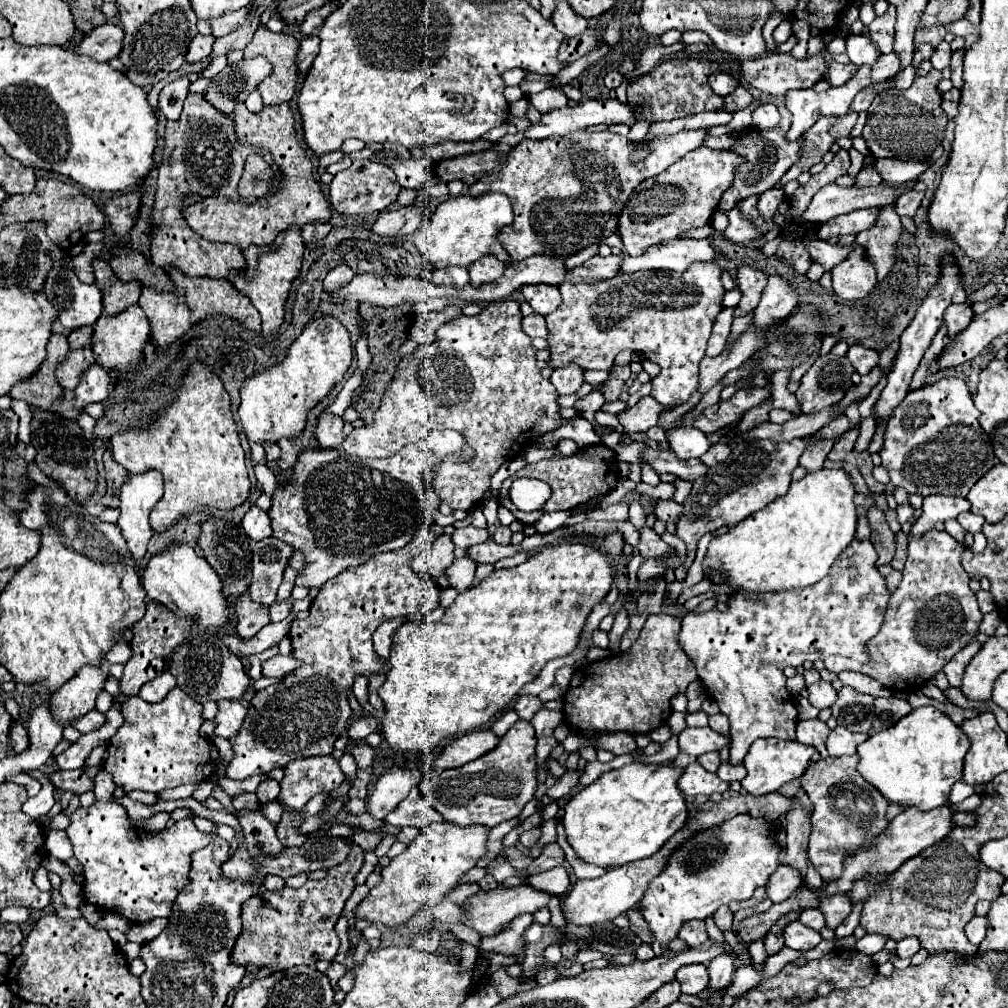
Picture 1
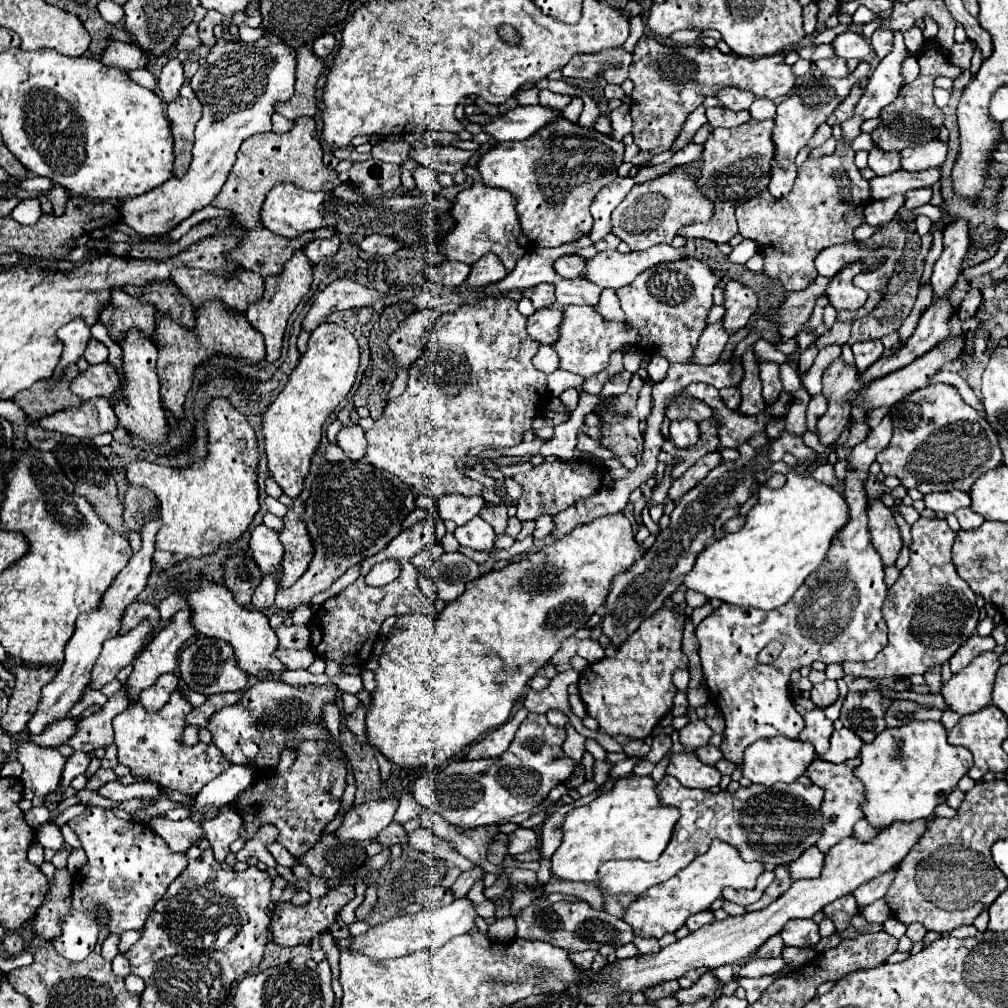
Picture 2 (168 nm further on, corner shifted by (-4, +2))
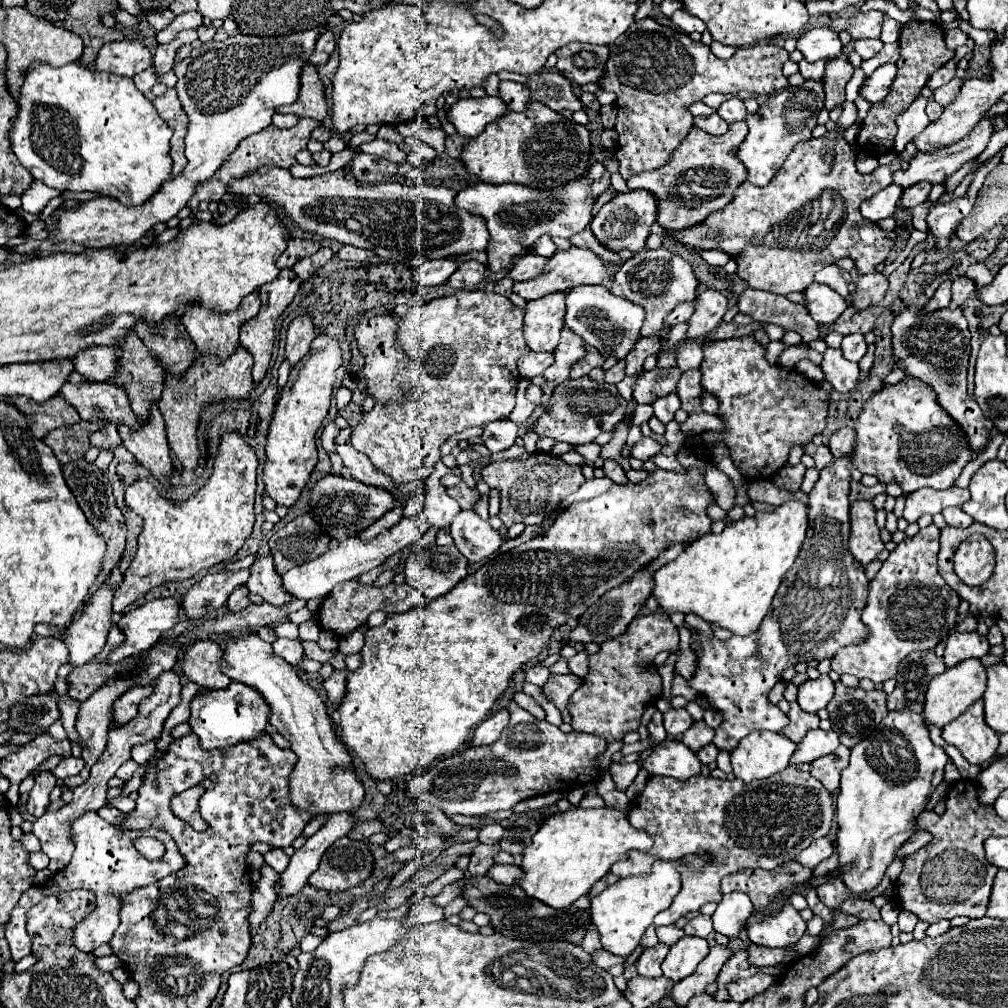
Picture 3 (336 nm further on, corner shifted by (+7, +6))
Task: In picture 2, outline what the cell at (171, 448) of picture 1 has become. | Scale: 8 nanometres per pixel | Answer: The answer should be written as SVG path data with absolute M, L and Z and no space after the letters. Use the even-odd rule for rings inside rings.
M221 396L211 398L203 416L207 432L207 456L201 462L185 468L169 468L149 460L131 460L125 466L127 480L135 486L153 490L161 502L163 526L157 532L153 556L153 562L161 570L187 556L205 556L221 542L239 538L259 510L255 472L259 450L253 428L247 424L245 416Z

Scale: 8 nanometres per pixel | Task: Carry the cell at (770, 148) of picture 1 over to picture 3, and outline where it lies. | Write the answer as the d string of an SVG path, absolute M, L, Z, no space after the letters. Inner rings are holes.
M744 120L734 122L722 136L710 136L700 128L692 128L666 166L632 176L628 180L628 188L648 190L656 196L658 200L656 222L664 230L684 230L696 226L710 212L722 210L732 200L736 188L746 180L746 168L736 158L736 150L740 142L744 142L746 134L748 126Z

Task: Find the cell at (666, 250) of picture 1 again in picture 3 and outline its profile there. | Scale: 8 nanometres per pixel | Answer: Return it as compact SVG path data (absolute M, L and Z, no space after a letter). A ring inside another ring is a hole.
M570 248L570 250L556 250L554 256L548 258L548 264L544 266L544 272L528 282L514 282L514 292L520 294L524 300L536 300L540 296L552 294L552 292L564 292L568 288L574 288L576 284L606 284L614 272L618 270L618 264L604 266L602 260L584 248Z

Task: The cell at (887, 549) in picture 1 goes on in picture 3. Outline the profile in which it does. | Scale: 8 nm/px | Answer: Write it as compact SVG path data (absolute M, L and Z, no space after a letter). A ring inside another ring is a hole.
M858 500L850 506L850 552L852 556L866 566L876 558L876 554L884 548L880 540L880 530L874 518L874 506L868 500Z

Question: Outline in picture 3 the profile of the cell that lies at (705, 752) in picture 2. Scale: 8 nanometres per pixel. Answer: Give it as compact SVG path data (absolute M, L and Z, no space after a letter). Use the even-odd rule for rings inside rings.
M704 720L700 722L694 722L692 728L688 728L688 732L684 732L682 736L682 742L692 750L692 752L698 752L702 746L710 744L714 738L714 730L710 726L706 726Z

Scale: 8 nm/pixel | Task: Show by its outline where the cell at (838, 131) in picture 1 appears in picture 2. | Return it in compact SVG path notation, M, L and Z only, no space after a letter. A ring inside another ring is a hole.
M855 84L853 88L851 88L851 92L849 92L849 96L839 104L839 108L827 118L827 124L829 126L841 126L845 120L849 120L853 114L855 114L855 104L859 102L859 98L861 98L861 86L859 84Z

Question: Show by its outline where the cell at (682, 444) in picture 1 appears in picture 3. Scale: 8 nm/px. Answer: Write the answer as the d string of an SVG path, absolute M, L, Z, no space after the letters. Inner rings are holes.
M668 394L668 396L662 396L660 400L654 400L652 402L652 408L654 408L654 416L668 424L672 418L674 418L674 412L680 408L680 398L676 394Z

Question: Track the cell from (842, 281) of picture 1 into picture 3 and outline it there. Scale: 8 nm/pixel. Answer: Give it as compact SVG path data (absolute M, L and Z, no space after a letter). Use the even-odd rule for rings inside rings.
M812 282L804 290L804 306L818 324L834 324L846 310L846 300L830 286Z

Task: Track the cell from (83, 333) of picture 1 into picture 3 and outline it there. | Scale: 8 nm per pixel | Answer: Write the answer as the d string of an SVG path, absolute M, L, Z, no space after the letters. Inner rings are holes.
M88 348L76 356L74 368L88 380L106 382L116 376L120 356L122 352L116 348Z

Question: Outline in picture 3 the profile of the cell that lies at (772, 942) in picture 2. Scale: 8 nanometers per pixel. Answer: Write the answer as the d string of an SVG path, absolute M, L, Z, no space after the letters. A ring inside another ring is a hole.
M744 950L736 952L728 964L724 964L724 968L720 970L720 976L716 978L718 982L718 992L714 994L714 1000L720 1000L720 1002L726 1002L730 1000L730 994L728 994L728 984L738 980L738 978L748 978L748 976L754 976L758 972L758 968L754 968L752 964L748 964L748 956Z

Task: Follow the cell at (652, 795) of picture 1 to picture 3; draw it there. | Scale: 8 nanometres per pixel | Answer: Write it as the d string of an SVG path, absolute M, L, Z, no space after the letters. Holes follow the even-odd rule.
M574 808L568 812L558 812L540 824L540 830L524 848L518 864L522 876L516 878L516 884L530 898L548 904L550 908L568 908L604 874L608 874L612 864L626 860L630 850L648 852L648 848L652 848L652 838L646 832L632 828L624 812L612 808Z

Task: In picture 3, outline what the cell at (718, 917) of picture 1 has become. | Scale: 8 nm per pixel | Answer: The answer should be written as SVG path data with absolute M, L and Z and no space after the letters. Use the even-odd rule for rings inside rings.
M744 892L724 894L716 912L712 914L714 930L726 938L738 938L748 924L748 918L754 914L752 902Z

